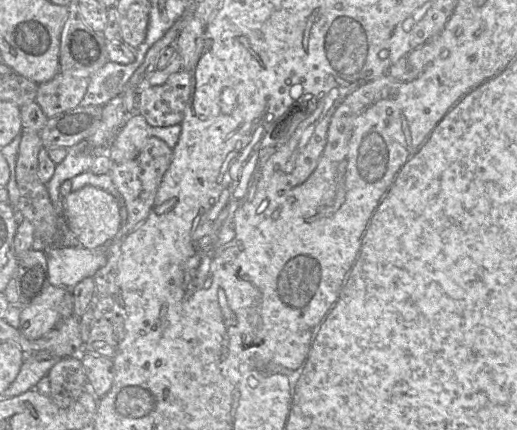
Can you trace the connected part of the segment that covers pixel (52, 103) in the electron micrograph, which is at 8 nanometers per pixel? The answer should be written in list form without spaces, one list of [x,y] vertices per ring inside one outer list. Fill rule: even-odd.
[[[58,72],[53,79],[38,86],[36,102],[51,118],[79,106],[88,85],[89,78]]]

